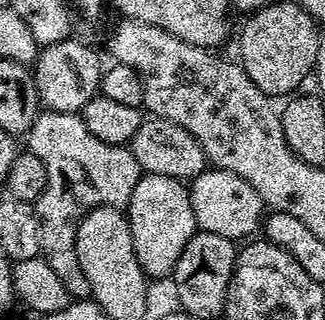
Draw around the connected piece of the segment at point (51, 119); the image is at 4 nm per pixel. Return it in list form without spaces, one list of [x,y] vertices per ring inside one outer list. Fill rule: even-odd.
[[[42,111],[38,113],[35,123],[31,127],[31,131],[27,135],[28,152],[34,153],[39,159],[43,159],[43,167],[47,167],[47,187],[43,191],[43,195],[39,200],[35,202],[35,208],[37,210],[37,217],[41,220],[41,251],[40,256],[43,257],[51,269],[55,271],[55,274],[59,275],[59,280],[63,287],[67,287],[70,298],[73,299],[85,299],[90,296],[89,284],[87,279],[83,275],[83,271],[79,267],[79,255],[77,254],[77,228],[79,223],[84,217],[92,211],[92,209],[98,209],[103,205],[109,205],[112,209],[124,210],[128,206],[131,195],[135,191],[135,183],[139,183],[139,179],[143,175],[142,169],[139,167],[139,163],[135,159],[135,155],[124,145],[108,145],[103,143],[103,139],[95,139],[95,135],[91,135],[91,131],[87,131],[87,127],[82,123],[80,116],[76,113],[51,113],[48,111]]]

